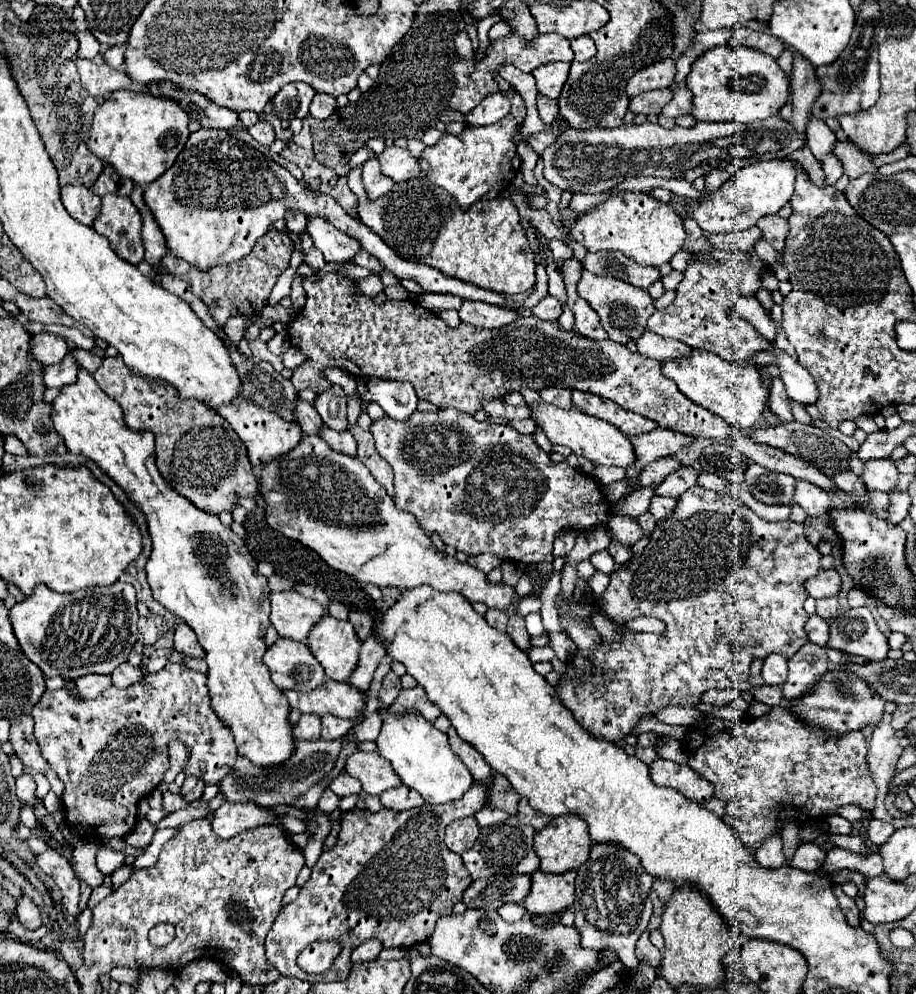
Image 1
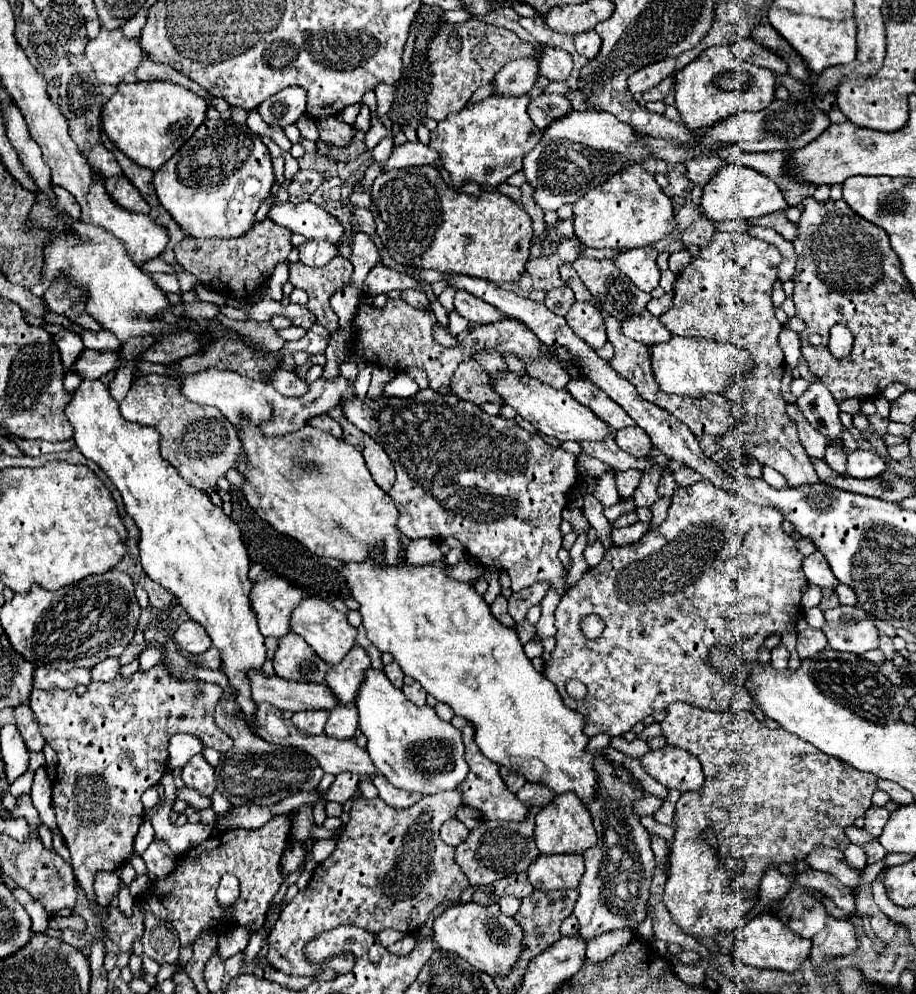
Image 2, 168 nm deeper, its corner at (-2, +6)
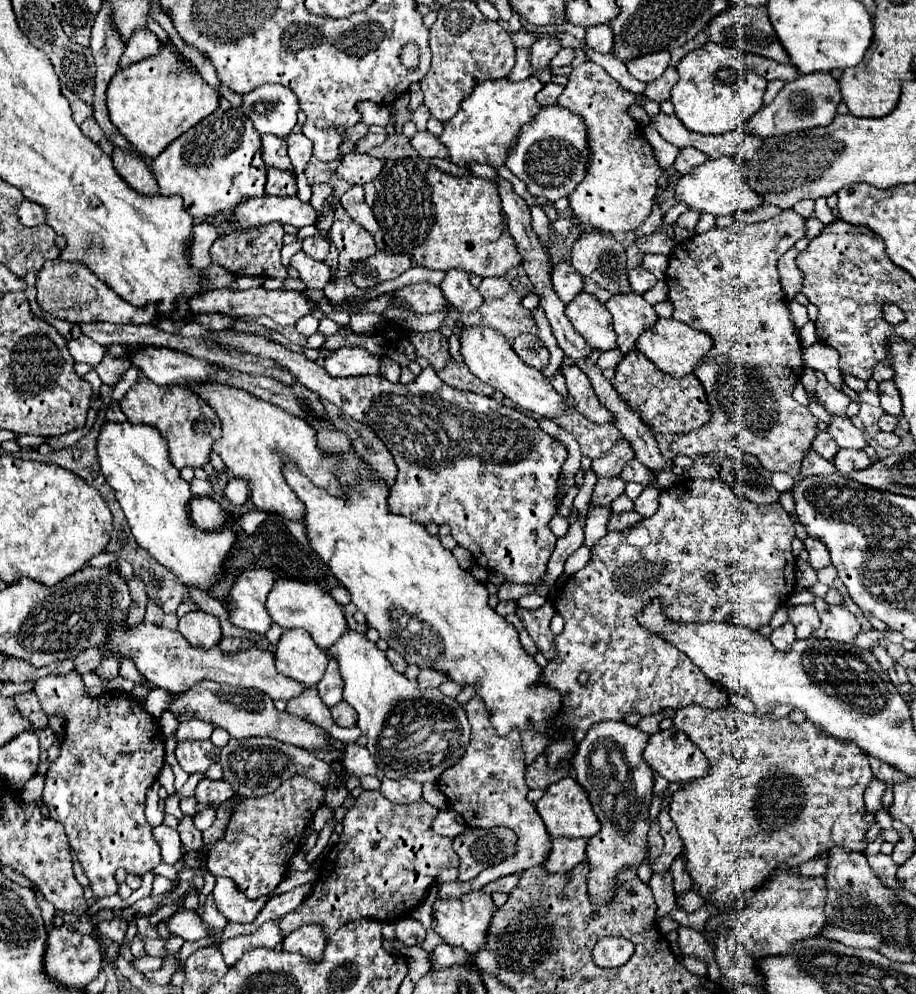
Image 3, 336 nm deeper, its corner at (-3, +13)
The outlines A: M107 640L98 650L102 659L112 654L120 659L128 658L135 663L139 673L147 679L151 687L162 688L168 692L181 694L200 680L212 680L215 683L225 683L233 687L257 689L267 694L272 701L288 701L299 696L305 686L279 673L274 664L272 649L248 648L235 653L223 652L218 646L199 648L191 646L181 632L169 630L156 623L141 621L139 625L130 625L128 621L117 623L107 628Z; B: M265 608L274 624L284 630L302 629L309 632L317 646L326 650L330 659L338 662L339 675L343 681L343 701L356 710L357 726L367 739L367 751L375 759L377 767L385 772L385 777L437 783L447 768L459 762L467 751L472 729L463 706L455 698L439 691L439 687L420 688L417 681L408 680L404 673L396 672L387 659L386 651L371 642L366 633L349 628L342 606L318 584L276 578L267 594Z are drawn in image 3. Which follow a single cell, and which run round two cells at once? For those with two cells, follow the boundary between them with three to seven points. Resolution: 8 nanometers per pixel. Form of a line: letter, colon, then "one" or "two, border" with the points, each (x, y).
A: one
B: two, border (347, 626), (344, 632), (325, 649)

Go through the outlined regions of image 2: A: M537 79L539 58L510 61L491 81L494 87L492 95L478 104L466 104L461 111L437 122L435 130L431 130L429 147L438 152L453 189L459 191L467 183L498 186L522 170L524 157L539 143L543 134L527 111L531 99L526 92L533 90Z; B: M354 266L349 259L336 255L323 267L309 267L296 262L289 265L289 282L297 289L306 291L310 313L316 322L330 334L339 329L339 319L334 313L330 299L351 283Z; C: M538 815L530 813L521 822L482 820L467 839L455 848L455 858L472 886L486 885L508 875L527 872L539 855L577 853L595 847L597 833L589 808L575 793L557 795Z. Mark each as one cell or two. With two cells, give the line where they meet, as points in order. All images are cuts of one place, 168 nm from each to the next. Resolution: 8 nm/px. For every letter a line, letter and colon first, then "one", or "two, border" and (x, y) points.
A: two, border (492, 94), (498, 96), (525, 94)
B: one
C: two, border (536, 815), (533, 829), (534, 842), (541, 853)

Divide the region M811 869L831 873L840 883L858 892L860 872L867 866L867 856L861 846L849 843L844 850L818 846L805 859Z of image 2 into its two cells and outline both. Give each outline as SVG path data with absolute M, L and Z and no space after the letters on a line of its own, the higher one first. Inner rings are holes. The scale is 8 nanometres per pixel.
M849 843L843 850L845 863L849 864L855 871L861 872L867 866L867 856L861 846Z
M818 846L808 854L805 861L809 868L831 873L846 888L858 892L861 874L845 863L843 850Z

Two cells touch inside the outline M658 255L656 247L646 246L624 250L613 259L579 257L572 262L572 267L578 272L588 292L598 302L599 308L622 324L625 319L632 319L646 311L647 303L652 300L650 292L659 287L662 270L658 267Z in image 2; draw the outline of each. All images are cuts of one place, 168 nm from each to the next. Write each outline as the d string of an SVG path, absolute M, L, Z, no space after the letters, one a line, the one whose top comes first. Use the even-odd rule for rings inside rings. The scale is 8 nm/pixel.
M642 247L629 249L618 253L611 259L614 266L626 274L634 286L638 286L644 292L652 292L659 287L662 270L658 267L656 247Z
M579 257L572 262L572 267L578 272L578 276L588 292L598 302L599 308L606 311L610 317L614 317L621 324L625 319L632 319L635 315L640 315L640 313L646 311L647 303L652 300L650 292L644 292L638 286L634 286L630 278L614 266L611 259L598 260Z

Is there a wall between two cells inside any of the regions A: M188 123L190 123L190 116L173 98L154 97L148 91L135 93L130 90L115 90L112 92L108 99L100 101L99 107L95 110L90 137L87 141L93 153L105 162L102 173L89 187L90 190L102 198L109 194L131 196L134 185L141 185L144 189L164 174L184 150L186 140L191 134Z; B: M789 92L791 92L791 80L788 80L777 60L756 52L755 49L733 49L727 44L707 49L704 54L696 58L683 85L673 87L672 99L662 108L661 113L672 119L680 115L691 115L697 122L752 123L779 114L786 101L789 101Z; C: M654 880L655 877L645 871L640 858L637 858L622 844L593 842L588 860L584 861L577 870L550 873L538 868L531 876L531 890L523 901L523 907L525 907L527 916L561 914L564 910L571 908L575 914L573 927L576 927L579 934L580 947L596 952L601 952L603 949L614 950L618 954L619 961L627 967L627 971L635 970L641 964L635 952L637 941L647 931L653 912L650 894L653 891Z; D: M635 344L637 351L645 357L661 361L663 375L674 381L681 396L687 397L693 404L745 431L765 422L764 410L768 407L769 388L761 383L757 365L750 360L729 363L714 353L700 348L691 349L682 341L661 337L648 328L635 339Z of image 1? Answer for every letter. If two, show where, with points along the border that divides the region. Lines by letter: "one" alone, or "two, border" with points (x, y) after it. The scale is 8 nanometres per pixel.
A: two, border (105, 164), (109, 163), (120, 174), (129, 178), (135, 184)
B: two, border (683, 84), (691, 93), (689, 114)
C: two, border (577, 870), (574, 882), (574, 900), (570, 905), (571, 907)
D: two, border (691, 349), (686, 356), (661, 361)

